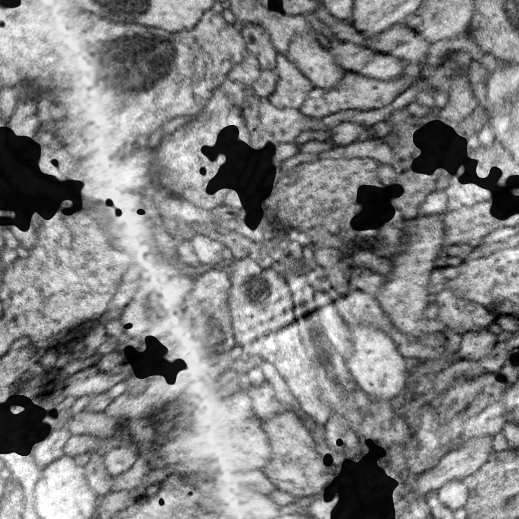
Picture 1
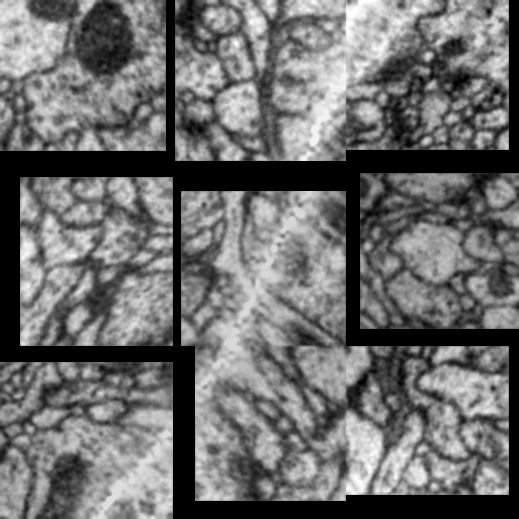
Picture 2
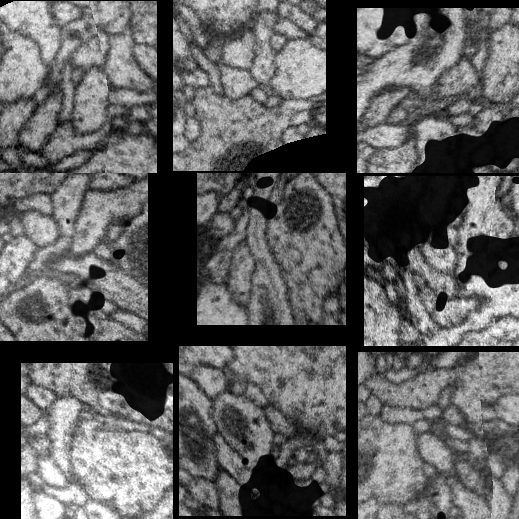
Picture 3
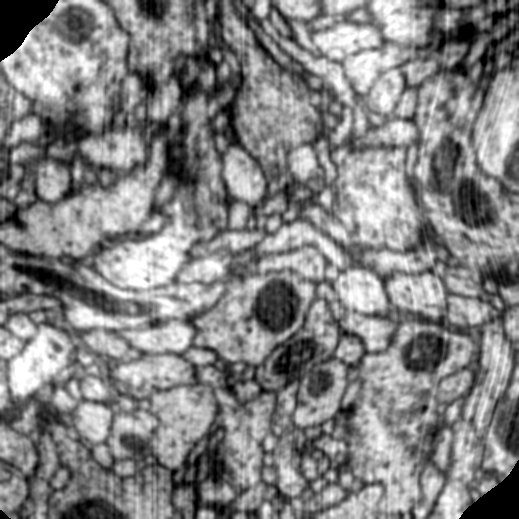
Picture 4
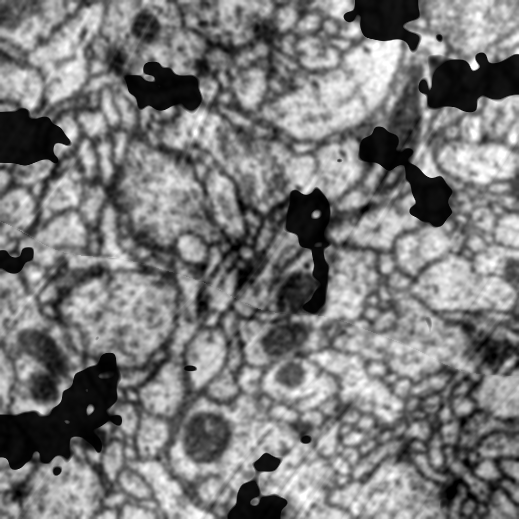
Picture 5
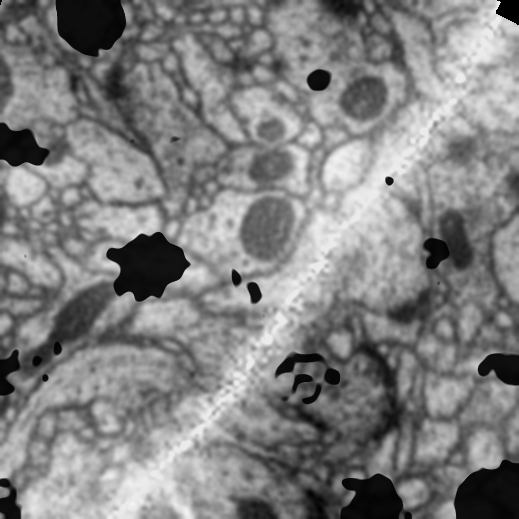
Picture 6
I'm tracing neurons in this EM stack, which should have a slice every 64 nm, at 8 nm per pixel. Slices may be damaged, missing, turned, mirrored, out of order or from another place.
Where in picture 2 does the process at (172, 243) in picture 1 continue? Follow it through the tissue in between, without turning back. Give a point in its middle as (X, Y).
(258, 143)

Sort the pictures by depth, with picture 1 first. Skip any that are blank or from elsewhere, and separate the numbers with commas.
1, 2, 3, 4, 5, 6

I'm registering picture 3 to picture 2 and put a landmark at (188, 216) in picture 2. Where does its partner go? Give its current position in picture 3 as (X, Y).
(121, 479)

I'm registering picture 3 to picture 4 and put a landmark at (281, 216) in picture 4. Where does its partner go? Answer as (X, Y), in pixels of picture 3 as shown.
(248, 182)

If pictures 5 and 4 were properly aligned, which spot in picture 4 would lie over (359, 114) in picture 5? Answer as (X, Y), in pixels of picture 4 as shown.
(73, 245)

